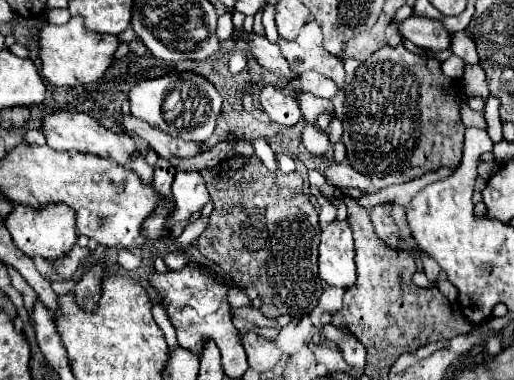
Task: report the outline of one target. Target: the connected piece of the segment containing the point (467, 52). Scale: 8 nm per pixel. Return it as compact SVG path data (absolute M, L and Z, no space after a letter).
M453 33L451 35L451 53L461 57L465 63L477 63L477 51L475 51L475 43L465 35L465 33Z

